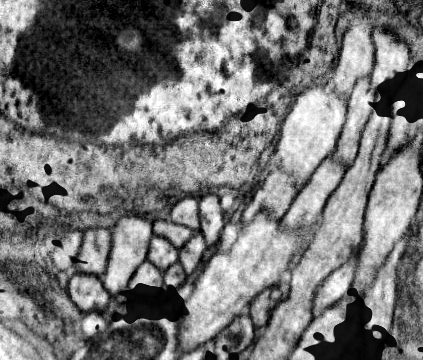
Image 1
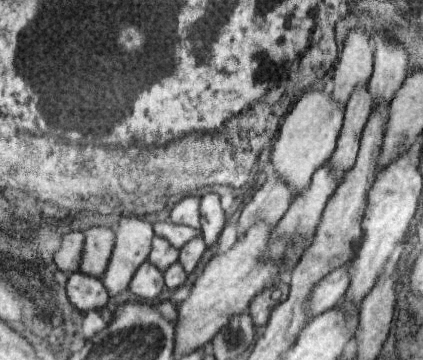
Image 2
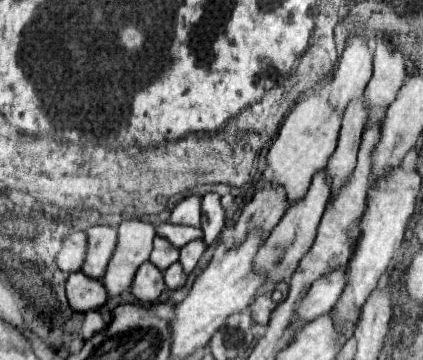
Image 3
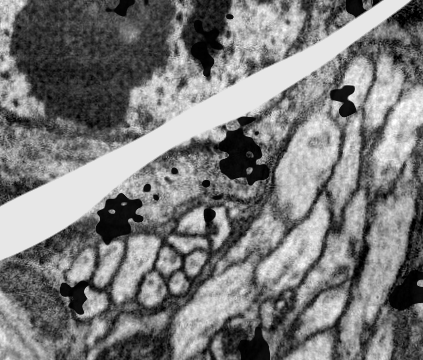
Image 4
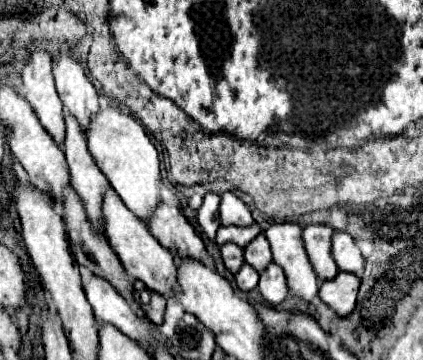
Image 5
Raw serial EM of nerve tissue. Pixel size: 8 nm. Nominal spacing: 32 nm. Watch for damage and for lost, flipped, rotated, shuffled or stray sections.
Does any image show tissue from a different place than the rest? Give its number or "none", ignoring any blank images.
none

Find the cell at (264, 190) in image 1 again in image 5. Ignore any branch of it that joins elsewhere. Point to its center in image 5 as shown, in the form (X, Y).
(174, 234)

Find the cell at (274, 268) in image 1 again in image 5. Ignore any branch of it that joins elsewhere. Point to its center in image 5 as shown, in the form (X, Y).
(238, 329)

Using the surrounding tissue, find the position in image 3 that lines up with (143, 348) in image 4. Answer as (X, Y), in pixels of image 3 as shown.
(140, 343)

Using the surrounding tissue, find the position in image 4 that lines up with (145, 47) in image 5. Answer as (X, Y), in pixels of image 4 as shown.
(271, 37)

